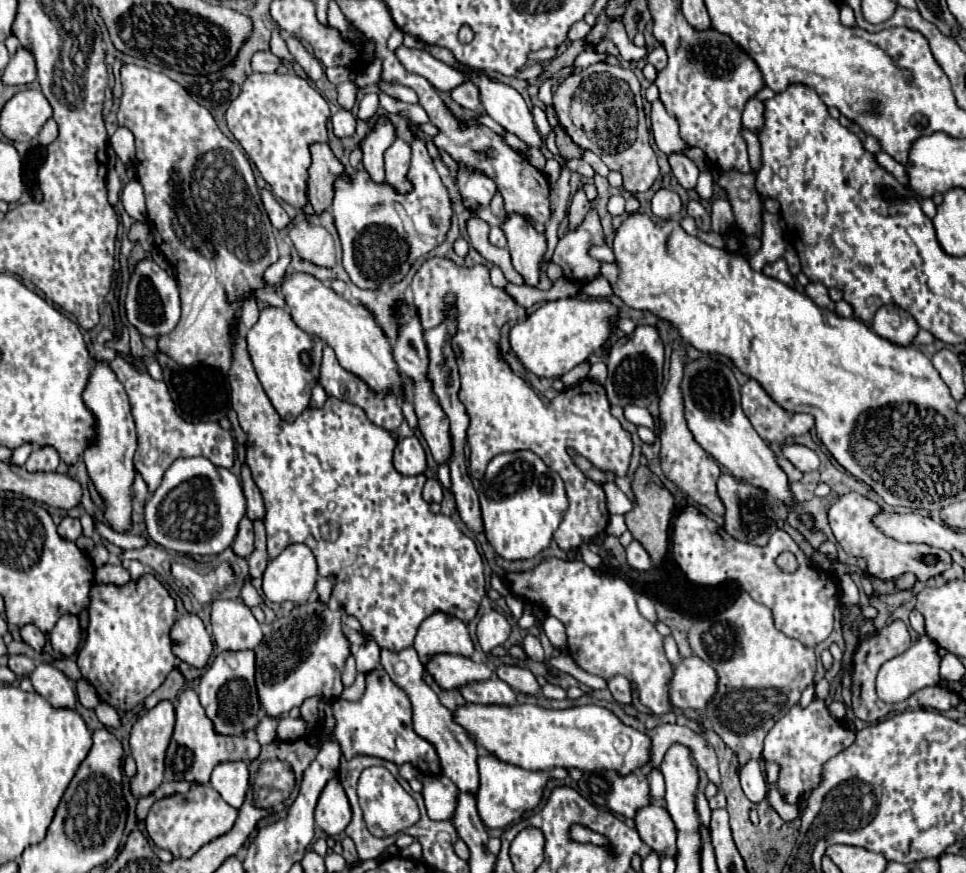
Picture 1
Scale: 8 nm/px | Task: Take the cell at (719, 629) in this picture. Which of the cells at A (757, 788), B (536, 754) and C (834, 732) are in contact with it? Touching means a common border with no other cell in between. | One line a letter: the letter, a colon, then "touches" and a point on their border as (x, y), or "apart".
A: touches (749, 760)
B: apart
C: touches (772, 727)

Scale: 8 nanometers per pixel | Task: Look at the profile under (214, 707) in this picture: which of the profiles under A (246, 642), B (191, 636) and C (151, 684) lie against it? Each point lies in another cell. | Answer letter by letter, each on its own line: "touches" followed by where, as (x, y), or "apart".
A: touches (237, 650)
B: touches (207, 666)
C: apart

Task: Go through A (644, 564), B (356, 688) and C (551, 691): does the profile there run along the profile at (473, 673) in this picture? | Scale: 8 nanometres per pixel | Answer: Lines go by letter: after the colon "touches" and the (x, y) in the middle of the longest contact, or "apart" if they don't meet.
A: apart
B: apart
C: apart

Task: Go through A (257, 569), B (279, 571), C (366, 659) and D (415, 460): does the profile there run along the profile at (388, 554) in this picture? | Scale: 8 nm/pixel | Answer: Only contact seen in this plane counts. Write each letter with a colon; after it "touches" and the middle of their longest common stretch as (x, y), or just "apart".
A: touches (265, 539)
B: touches (308, 548)
C: touches (373, 639)
D: touches (396, 469)

